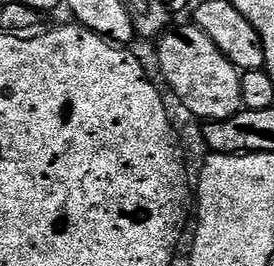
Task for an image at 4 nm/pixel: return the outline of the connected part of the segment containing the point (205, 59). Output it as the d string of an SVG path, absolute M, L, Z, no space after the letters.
M198 27L176 28L159 37L160 72L172 92L204 122L219 122L242 110L241 71Z

